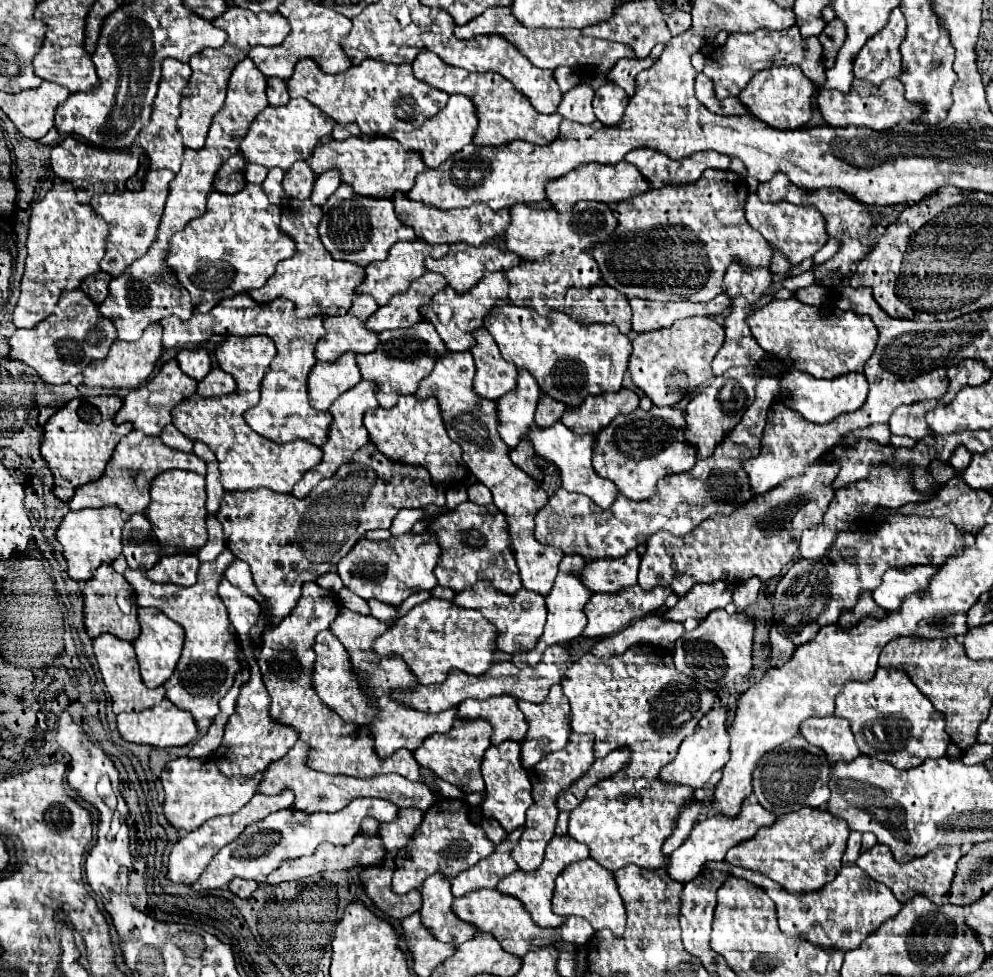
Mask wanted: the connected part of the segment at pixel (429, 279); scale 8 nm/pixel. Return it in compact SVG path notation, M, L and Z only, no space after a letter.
M426 272L424 276L420 276L420 280L414 280L408 292L402 292L400 296L394 296L386 306L380 306L368 318L368 328L372 328L374 332L382 332L394 328L408 328L420 322L420 308L424 304L430 304L434 294L438 294L446 284L448 282L442 274Z

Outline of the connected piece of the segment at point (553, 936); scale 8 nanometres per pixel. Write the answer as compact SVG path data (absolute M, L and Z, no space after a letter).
M480 888L480 890L468 892L466 896L454 898L452 910L456 912L456 916L460 920L466 920L466 922L474 924L482 932L490 932L502 944L502 948L506 948L506 952L516 954L520 958L526 956L528 952L536 950L536 948L550 946L550 944L556 944L556 942L584 940L584 942L570 942L570 944L586 944L592 938L592 934L594 934L592 926L584 918L578 918L578 916L566 916L564 924L558 926L558 928L540 928L532 920L530 912L524 908L524 904L518 898L512 898L512 896L496 892L496 890Z

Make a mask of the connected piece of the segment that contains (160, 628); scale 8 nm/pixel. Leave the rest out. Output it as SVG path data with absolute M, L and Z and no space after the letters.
M140 608L140 628L142 630L140 636L134 640L134 648L136 648L142 680L148 688L156 688L164 684L168 676L172 676L178 664L184 644L184 630L180 628L180 624L168 620L168 616L164 616L158 608Z

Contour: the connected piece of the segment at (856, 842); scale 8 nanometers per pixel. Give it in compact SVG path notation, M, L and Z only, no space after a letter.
M860 832L850 834L848 846L846 846L846 852L844 852L844 858L842 858L844 864L856 864L858 856L860 856L860 838L862 838Z

